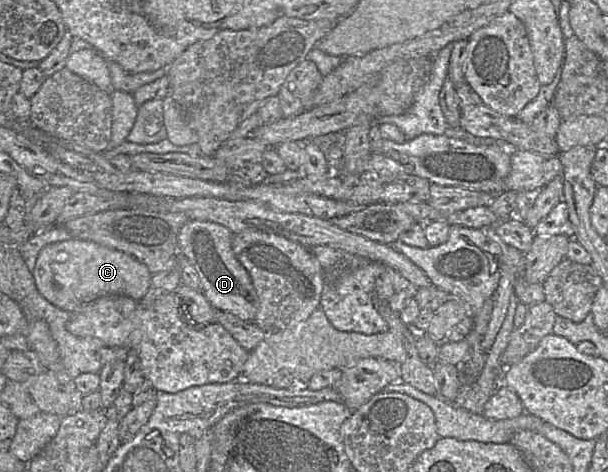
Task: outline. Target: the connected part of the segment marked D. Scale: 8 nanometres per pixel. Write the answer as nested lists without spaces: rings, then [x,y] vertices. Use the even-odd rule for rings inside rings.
[[[188,220],[178,235],[178,253],[196,269],[201,292],[216,309],[254,322],[256,315],[255,289],[248,271],[232,250],[234,234],[227,227],[210,221]]]

